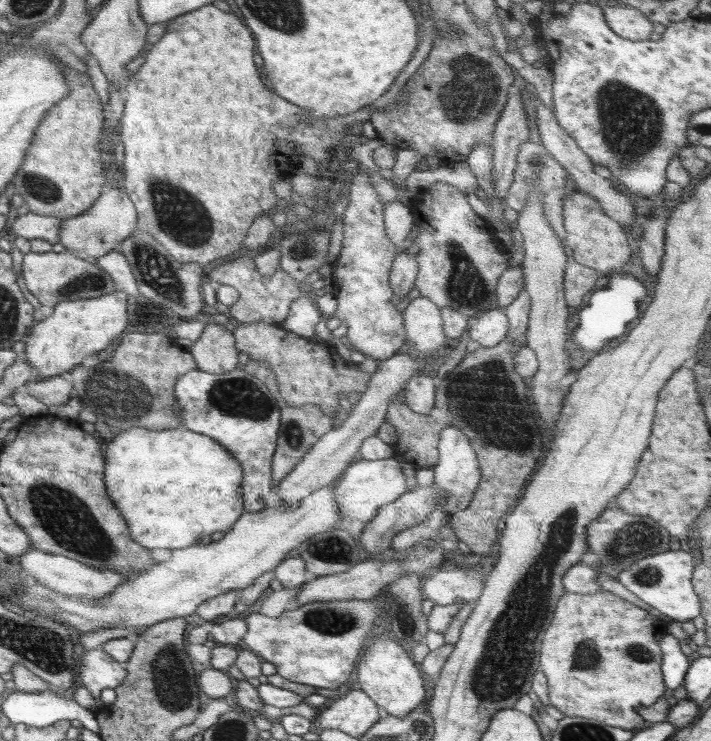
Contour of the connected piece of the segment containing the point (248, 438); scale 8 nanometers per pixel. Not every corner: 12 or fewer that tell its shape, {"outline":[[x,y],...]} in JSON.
{"outline":[[239,367],[178,377],[181,426],[242,467],[244,512],[266,509],[280,427],[268,387]]}

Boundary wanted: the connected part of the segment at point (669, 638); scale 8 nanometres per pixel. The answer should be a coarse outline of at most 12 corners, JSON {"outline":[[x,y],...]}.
{"outline":[[669,633],[660,639],[665,689],[684,683],[690,662],[679,640]]}

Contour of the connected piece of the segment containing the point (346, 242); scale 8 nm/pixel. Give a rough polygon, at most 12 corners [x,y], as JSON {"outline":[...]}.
{"outline":[[366,174],[352,180],[332,279],[352,350],[406,350],[399,251]]}

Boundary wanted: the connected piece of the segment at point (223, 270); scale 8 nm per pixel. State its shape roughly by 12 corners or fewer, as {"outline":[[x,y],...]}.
{"outline":[[248,253],[208,277],[239,299],[232,321],[280,325],[307,288],[285,270],[258,274]]}

